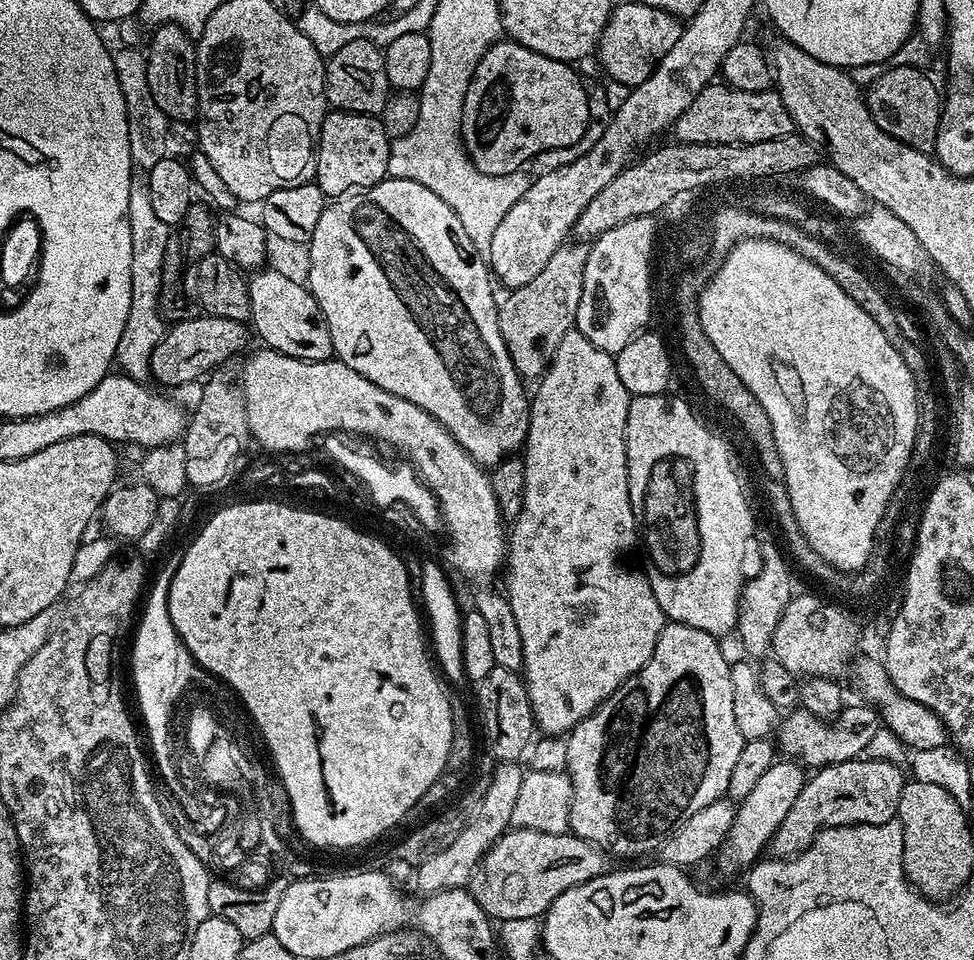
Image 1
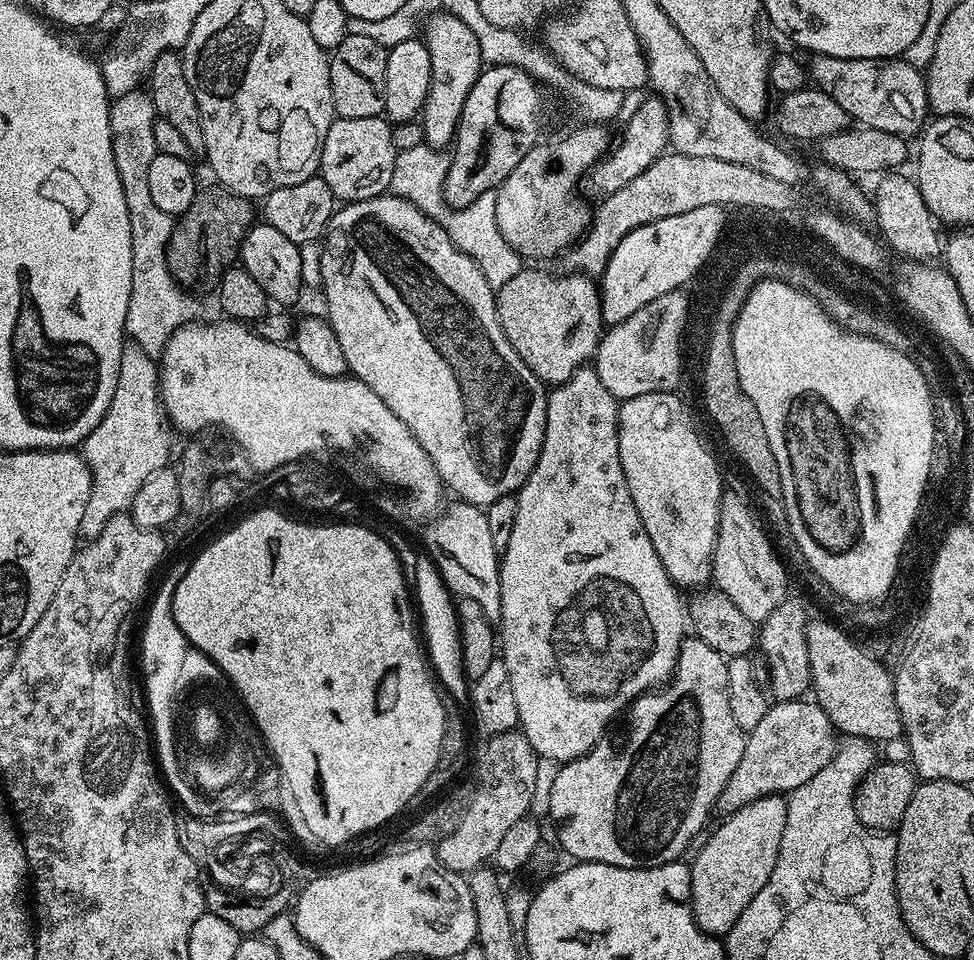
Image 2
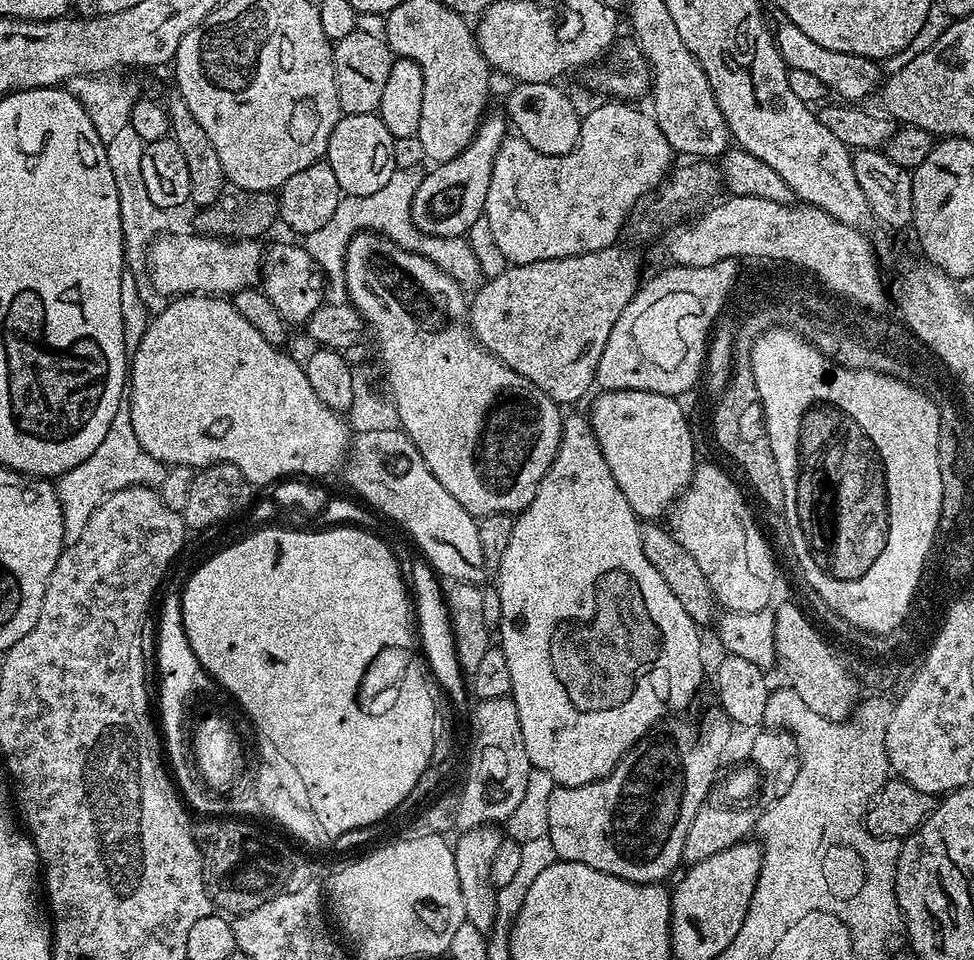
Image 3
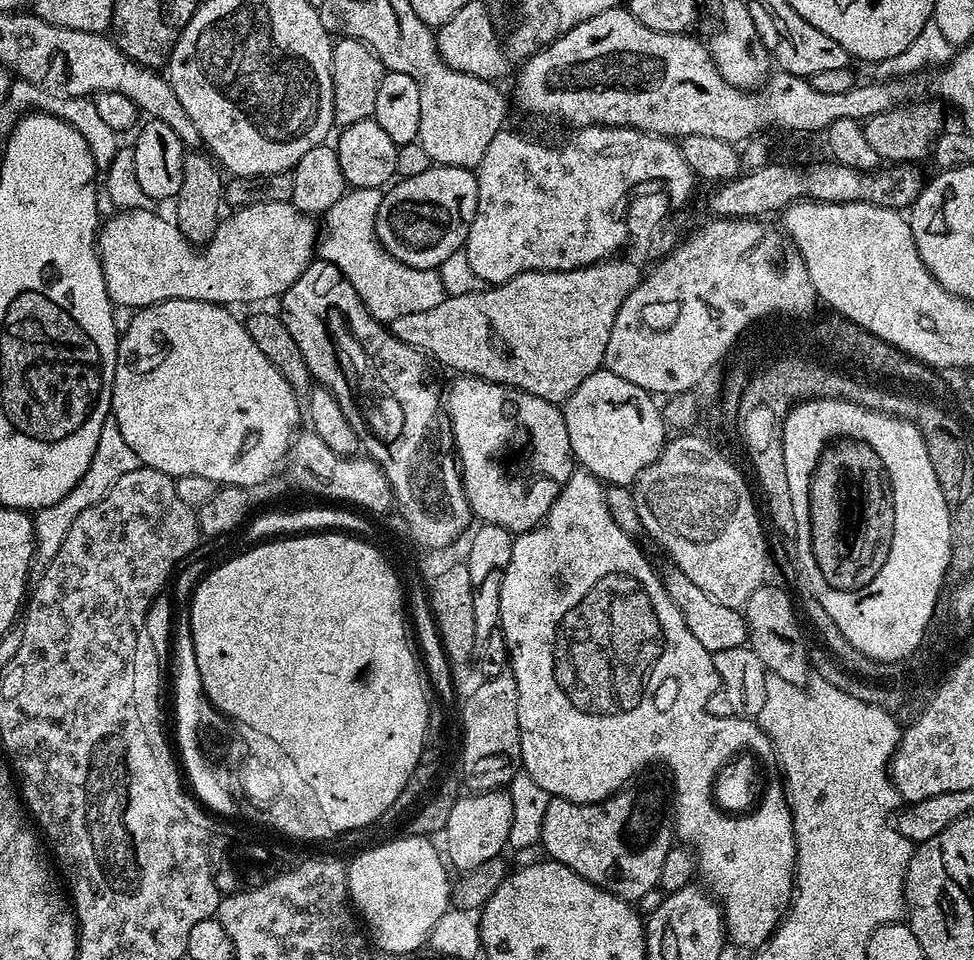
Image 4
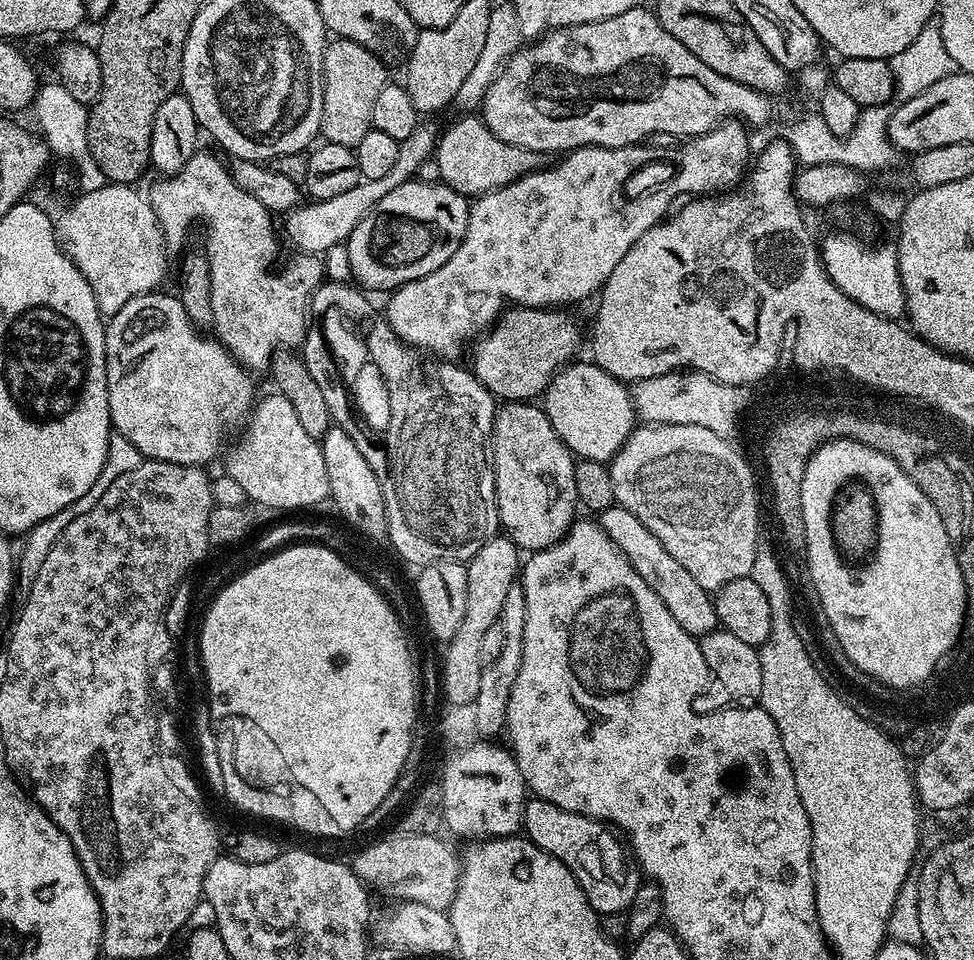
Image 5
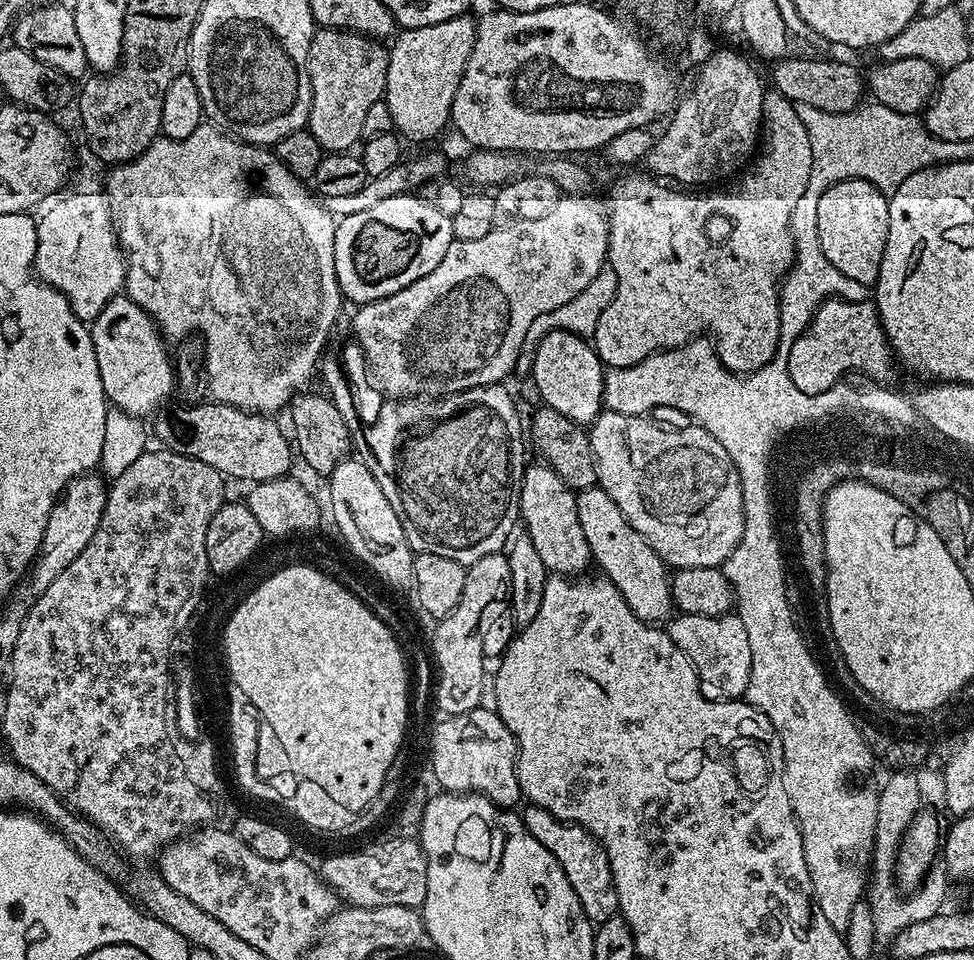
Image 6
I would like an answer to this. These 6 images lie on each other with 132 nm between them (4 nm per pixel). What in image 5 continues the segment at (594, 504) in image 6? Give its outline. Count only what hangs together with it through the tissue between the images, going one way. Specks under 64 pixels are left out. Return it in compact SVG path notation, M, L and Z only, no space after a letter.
M619 506L610 507L599 513L598 523L610 542L614 542L614 546L618 546L618 550L628 559L630 566L634 566L646 586L650 586L650 590L662 598L666 610L674 614L674 622L678 622L686 634L699 638L707 632L717 631L713 597L702 586L698 586L698 582L694 582L692 575L674 559L670 550L666 550L666 546L662 546L662 542L658 542L658 538L654 538L654 534L650 534L650 530L646 530L646 526L642 526L642 522L630 514L630 510Z

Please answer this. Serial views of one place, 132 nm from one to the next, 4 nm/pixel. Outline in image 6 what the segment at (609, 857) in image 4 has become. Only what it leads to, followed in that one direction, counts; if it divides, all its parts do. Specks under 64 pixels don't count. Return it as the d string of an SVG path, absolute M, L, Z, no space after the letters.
M535 806L525 809L522 812L524 828L534 838L538 838L538 842L542 842L542 846L546 846L546 850L550 850L554 858L558 858L558 866L562 866L562 874L566 874L570 886L574 886L574 894L578 894L578 902L582 902L586 918L592 921L593 925L598 925L606 922L606 918L617 915L620 910L618 894L610 862L602 845L585 828L577 824L565 824L557 816L550 814L550 810L542 810Z

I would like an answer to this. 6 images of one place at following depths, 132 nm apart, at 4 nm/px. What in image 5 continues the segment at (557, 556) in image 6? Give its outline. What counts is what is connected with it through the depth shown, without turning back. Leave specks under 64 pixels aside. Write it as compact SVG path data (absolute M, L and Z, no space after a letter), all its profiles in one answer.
M508 402L496 413L490 437L490 459L496 475L496 505L501 529L525 553L540 552L560 541L577 519L575 468L577 461L572 451L558 438L558 430L536 402Z

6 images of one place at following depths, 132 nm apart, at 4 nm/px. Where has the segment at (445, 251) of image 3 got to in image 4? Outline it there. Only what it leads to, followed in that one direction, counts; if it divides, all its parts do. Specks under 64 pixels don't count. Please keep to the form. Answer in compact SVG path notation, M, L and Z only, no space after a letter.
M352 188L345 191L344 196L326 213L328 220L328 233L324 232L318 244L319 259L338 266L342 274L354 286L354 290L362 298L366 310L375 320L390 322L394 318L402 318L402 314L418 314L422 310L434 310L438 302L442 302L446 295L444 280L439 271L431 268L411 268L396 259L386 251L376 237L376 211L380 208L382 199L381 189L378 188Z

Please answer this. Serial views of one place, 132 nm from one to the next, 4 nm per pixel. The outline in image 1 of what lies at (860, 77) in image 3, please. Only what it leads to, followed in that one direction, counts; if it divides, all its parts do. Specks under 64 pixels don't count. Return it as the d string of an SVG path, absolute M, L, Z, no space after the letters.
M889 67L889 72L884 72L880 76L880 80L876 80L872 84L872 89L867 89L866 99L868 101L868 109L874 118L874 122L878 122L878 126L886 134L890 134L894 138L898 138L904 144L914 145L919 152L931 153L936 147L936 131L940 129L940 110L942 107L941 93L936 93L936 84L930 77L918 68L905 67Z

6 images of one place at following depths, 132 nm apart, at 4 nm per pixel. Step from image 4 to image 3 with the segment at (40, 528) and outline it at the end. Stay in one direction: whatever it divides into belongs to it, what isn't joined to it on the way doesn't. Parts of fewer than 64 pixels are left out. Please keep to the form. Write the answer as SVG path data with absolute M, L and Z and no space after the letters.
M126 406L120 407L118 414L114 414L114 422L110 422L110 430L106 430L106 438L102 438L94 454L90 454L86 462L78 462L74 470L63 472L55 481L56 493L62 506L65 545L82 538L82 530L86 530L86 522L90 522L90 514L94 514L96 507L107 496L139 484L158 486L166 478L168 470L169 465L142 450L142 442L138 442L134 434L134 422L130 422L130 410Z

